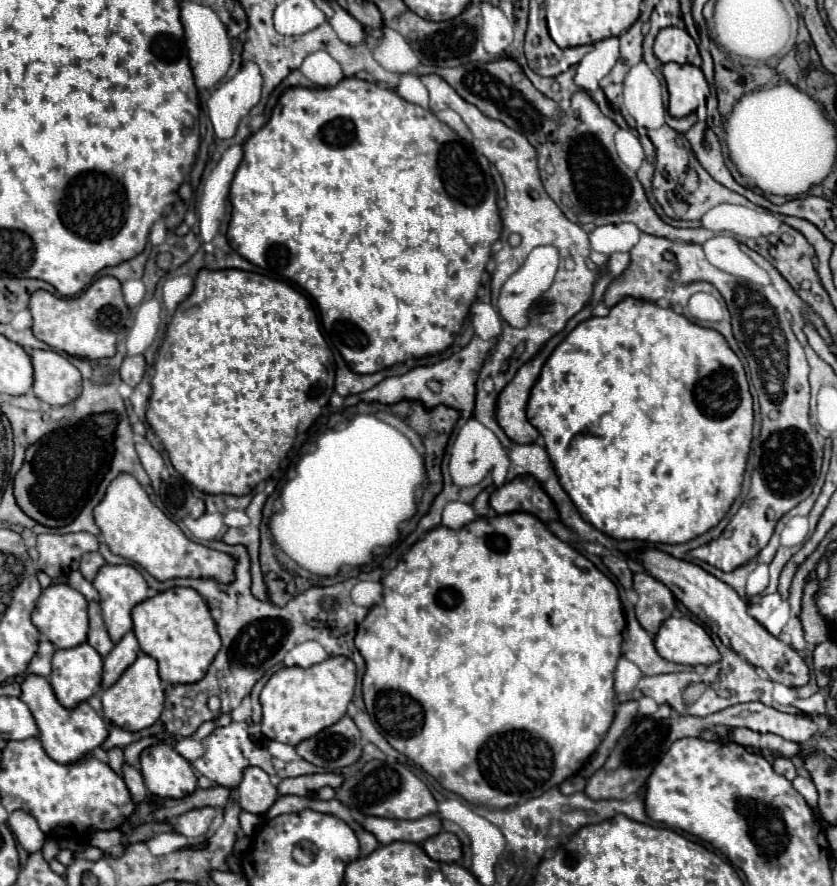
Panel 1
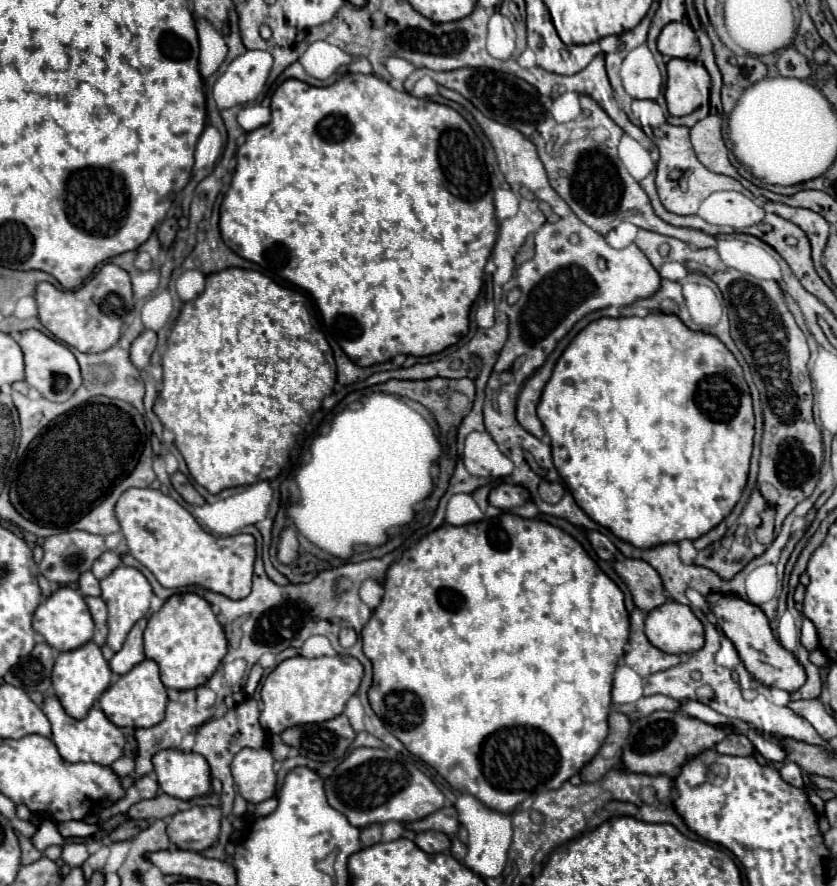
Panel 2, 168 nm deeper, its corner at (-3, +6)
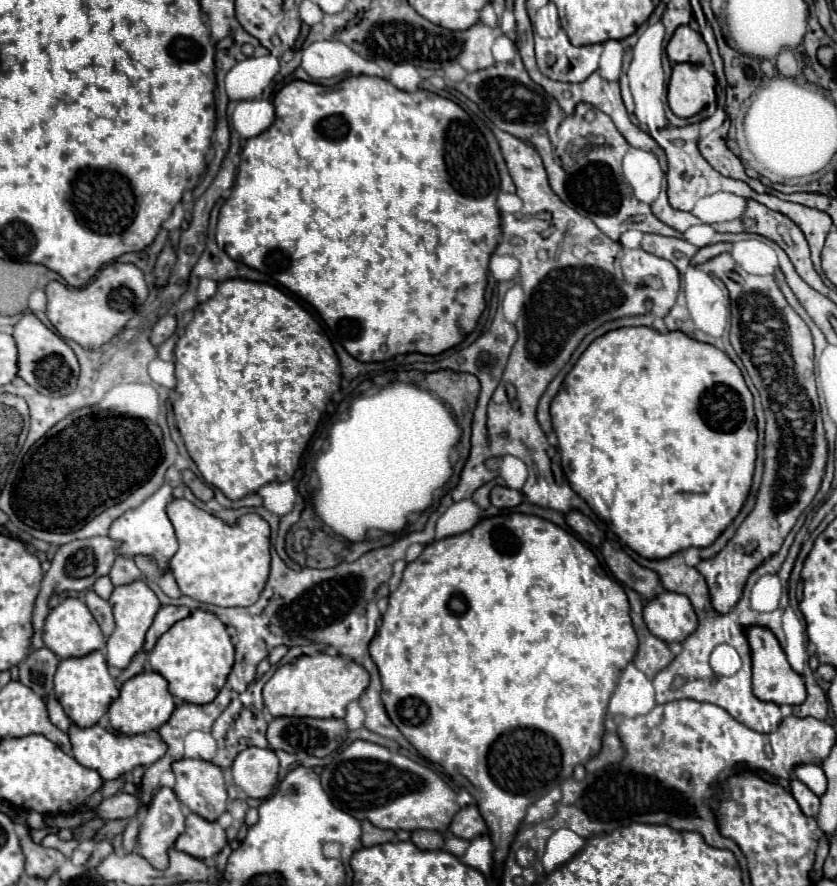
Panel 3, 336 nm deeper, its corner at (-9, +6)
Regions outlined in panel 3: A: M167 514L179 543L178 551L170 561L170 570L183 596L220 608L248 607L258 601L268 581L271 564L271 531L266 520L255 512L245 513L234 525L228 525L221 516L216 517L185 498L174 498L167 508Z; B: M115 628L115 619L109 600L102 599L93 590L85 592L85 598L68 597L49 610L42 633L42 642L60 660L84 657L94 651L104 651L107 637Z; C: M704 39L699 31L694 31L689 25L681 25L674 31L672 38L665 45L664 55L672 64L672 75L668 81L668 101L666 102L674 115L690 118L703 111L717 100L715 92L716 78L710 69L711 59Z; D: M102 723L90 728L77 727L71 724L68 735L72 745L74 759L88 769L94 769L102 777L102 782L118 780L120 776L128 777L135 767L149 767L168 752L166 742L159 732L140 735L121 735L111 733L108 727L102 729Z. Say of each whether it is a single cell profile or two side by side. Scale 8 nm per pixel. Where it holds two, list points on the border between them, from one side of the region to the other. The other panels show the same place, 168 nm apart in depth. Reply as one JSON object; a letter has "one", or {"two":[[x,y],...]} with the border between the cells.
{"A":"one","B":{"two":[[83,599],[85,607],[106,637]]},"C":{"two":[[672,65],[677,62],[708,65]]},"D":"one"}

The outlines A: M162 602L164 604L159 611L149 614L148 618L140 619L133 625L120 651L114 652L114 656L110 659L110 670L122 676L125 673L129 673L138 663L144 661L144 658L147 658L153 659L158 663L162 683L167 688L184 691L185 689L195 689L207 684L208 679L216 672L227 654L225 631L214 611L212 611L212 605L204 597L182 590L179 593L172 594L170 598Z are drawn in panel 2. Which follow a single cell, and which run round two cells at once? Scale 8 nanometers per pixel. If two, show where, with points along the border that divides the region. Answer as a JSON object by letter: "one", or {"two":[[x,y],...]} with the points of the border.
{"A":{"two":[[147,618],[142,633],[142,649],[145,657]]}}

